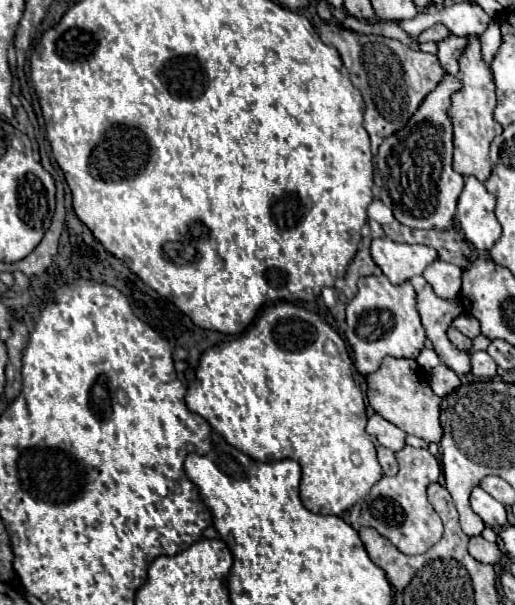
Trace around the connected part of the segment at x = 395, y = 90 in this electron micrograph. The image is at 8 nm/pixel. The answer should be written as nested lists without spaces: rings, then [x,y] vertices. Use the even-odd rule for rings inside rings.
[[[325,23],[319,37],[329,47],[335,47],[351,77],[351,83],[361,91],[365,101],[365,129],[369,135],[389,137],[403,129],[411,115],[417,111],[423,97],[439,83],[443,69],[431,53],[415,51],[397,39],[379,35],[359,35],[339,23]]]

